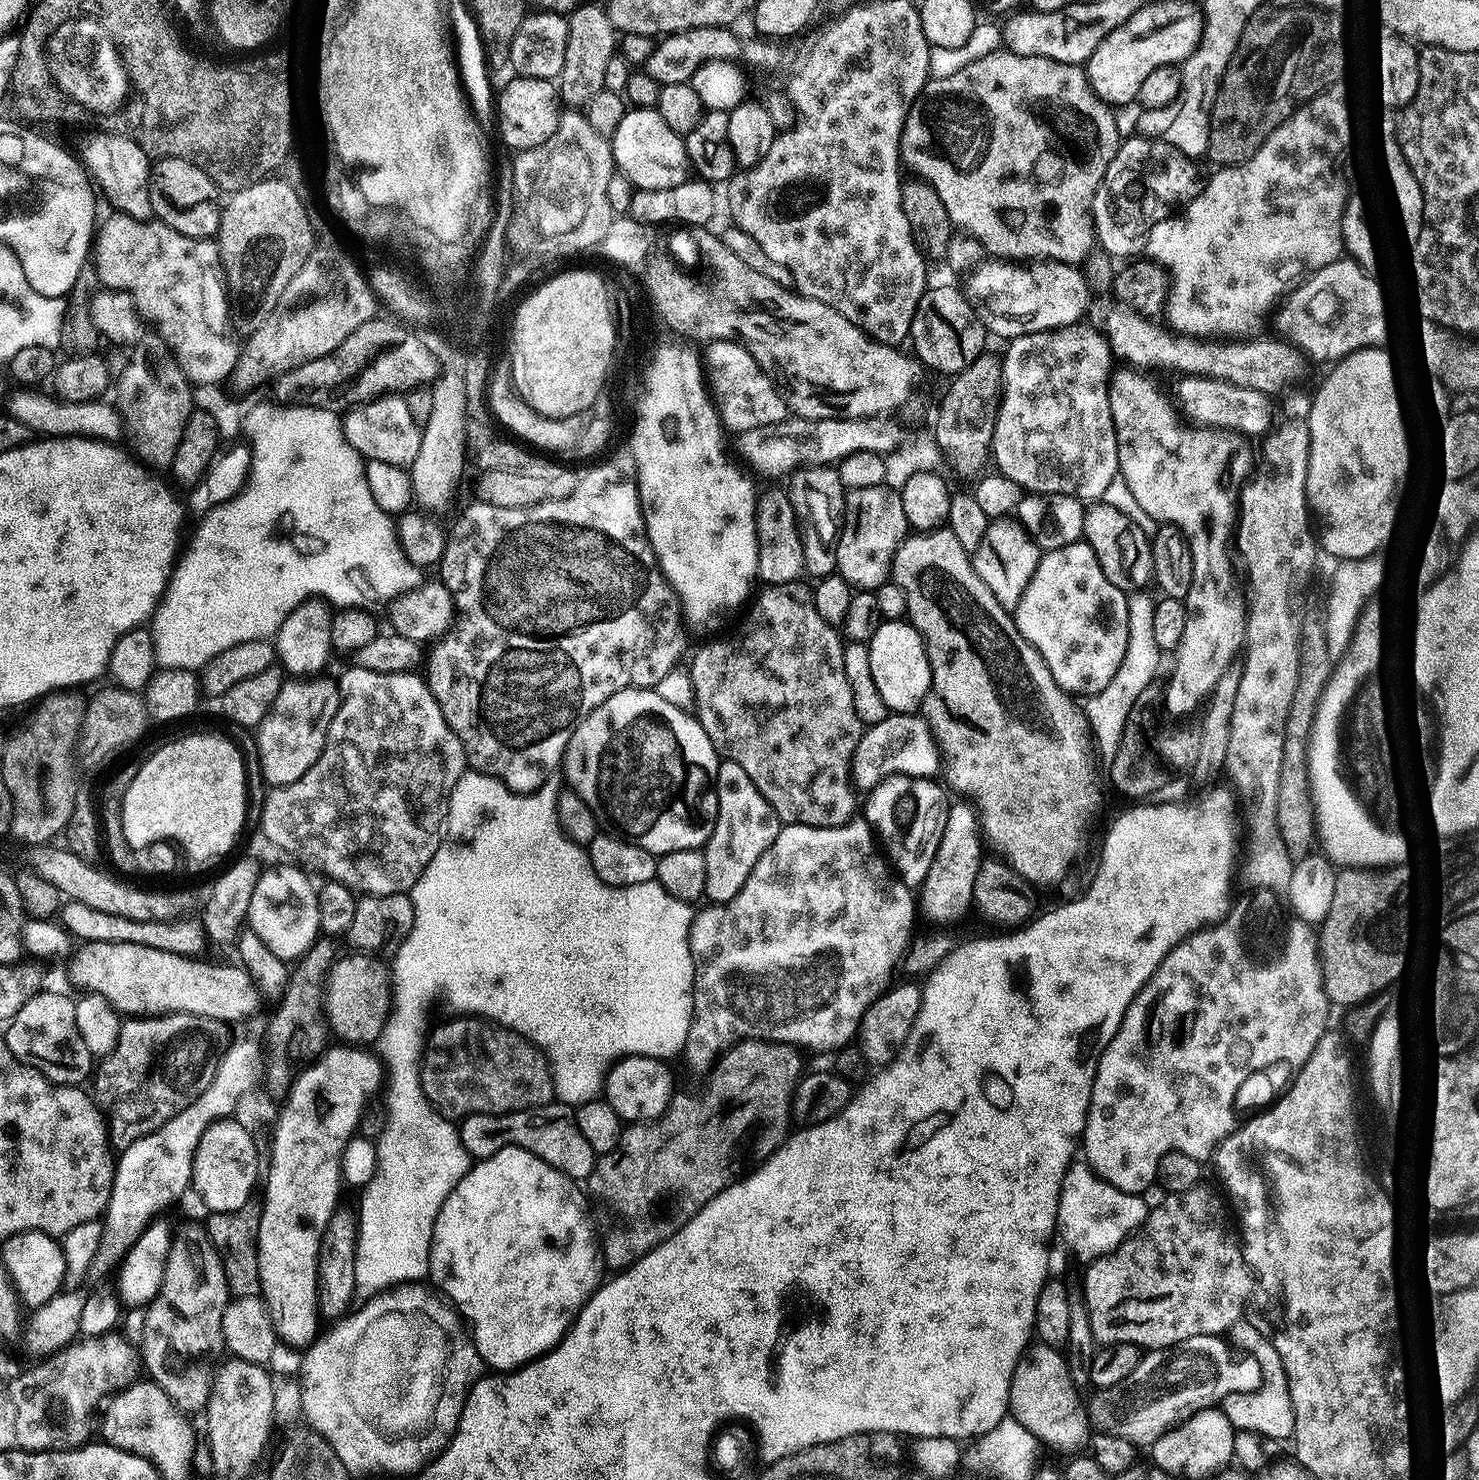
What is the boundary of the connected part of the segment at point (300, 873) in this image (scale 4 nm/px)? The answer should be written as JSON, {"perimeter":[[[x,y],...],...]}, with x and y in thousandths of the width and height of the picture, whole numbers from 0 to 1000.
{"perimeter":[[[192,584],[190,585],[187,589],[181,589],[181,588],[176,589],[174,596],[172,599],[172,604],[169,607],[169,612],[168,613],[168,621],[166,622],[167,626],[172,628],[172,631],[174,631],[174,634],[177,634],[177,636],[180,636],[180,639],[187,645],[189,649],[193,650],[199,650],[206,645],[206,643],[212,638],[214,634],[217,632],[216,624],[215,623],[215,607],[214,606],[214,598],[213,597],[210,597],[208,595],[209,590],[206,589],[205,586],[199,585],[200,586],[197,586],[196,584]]]}

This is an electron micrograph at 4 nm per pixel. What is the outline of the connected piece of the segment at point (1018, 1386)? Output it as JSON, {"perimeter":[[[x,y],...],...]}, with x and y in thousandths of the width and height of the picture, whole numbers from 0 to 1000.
{"perimeter":[[[698,907],[685,923],[682,931],[682,953],[684,959],[694,964],[701,974],[714,981],[728,982],[736,975],[737,971],[734,950],[728,941],[719,913],[711,908]]]}

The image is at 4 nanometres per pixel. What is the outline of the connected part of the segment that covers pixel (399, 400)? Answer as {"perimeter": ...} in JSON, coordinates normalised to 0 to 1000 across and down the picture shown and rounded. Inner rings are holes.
{"perimeter":[[[259,266],[235,276],[231,281],[233,297],[247,311],[264,312],[264,315],[276,316],[283,307],[285,287],[277,282],[277,274],[270,266]]]}

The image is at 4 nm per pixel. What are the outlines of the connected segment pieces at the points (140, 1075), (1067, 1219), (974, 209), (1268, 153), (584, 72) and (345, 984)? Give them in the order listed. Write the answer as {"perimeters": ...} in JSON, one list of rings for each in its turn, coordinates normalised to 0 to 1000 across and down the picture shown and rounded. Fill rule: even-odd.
{"perimeters":[[[[125,684],[103,685],[99,688],[87,688],[81,693],[80,704],[77,709],[67,717],[62,730],[61,741],[69,752],[73,762],[75,775],[82,777],[88,772],[93,772],[99,766],[107,764],[120,750],[126,750],[131,742],[139,734],[142,734],[143,725],[146,723],[147,717],[143,716],[143,700],[140,697],[137,686]]],[[[725,785],[719,791],[717,799],[717,809],[714,816],[715,838],[732,853],[738,853],[751,846],[765,834],[776,822],[778,814],[773,807],[759,805],[748,799],[733,785]],[[730,786],[730,786],[730,786]],[[728,835],[728,836],[727,836]]],[[[674,34],[650,45],[650,47],[640,53],[628,53],[611,80],[609,91],[609,107],[611,113],[613,116],[615,114],[619,118],[617,120],[621,120],[634,131],[644,155],[663,162],[669,174],[678,177],[713,177],[728,180],[731,178],[730,176],[740,168],[740,155],[737,148],[740,131],[748,118],[748,112],[757,99],[758,94],[758,91],[755,89],[753,74],[739,65],[728,44]]],[[[878,73],[876,75],[879,78],[874,76],[876,81],[868,81],[857,90],[844,108],[824,114],[817,125],[800,139],[799,146],[788,145],[776,155],[772,165],[776,175],[791,182],[788,214],[794,224],[809,228],[822,226],[824,222],[836,224],[843,216],[853,213],[857,207],[859,209],[885,182],[904,175],[903,165],[898,155],[899,141],[897,139],[890,141],[890,127],[892,127],[892,86],[884,81],[884,76]]],[[[393,2],[384,11],[383,42],[377,52],[377,61],[385,74],[394,74],[402,64],[409,61],[410,46],[418,35],[418,22],[412,15],[410,5]]],[[[254,645],[231,645],[222,659],[222,669],[219,672],[219,682],[222,685],[222,693],[228,703],[235,707],[252,707],[258,699],[258,693],[261,693],[262,685],[265,682],[265,661],[264,654]]]]}

